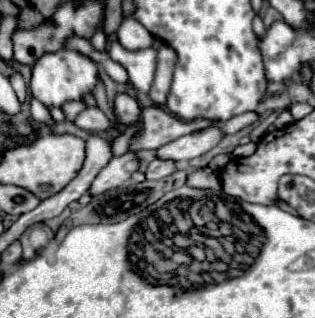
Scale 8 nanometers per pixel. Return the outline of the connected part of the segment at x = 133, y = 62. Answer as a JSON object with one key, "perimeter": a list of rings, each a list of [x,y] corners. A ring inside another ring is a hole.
{"perimeter":[[[112,41],[108,53],[112,61],[120,63],[128,71],[130,83],[138,91],[148,93],[156,71],[156,49],[148,47],[144,51],[124,51],[124,47],[120,47],[118,41]]]}

